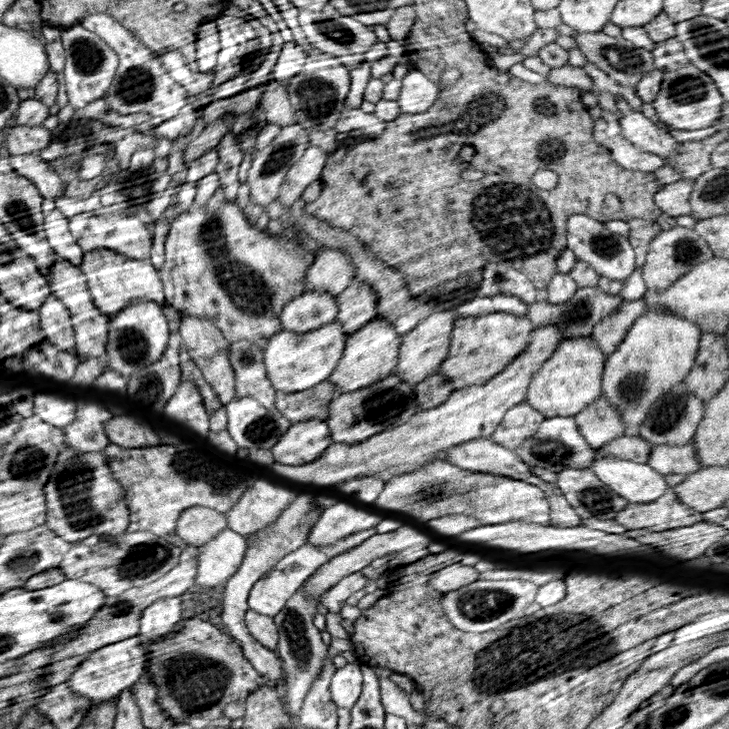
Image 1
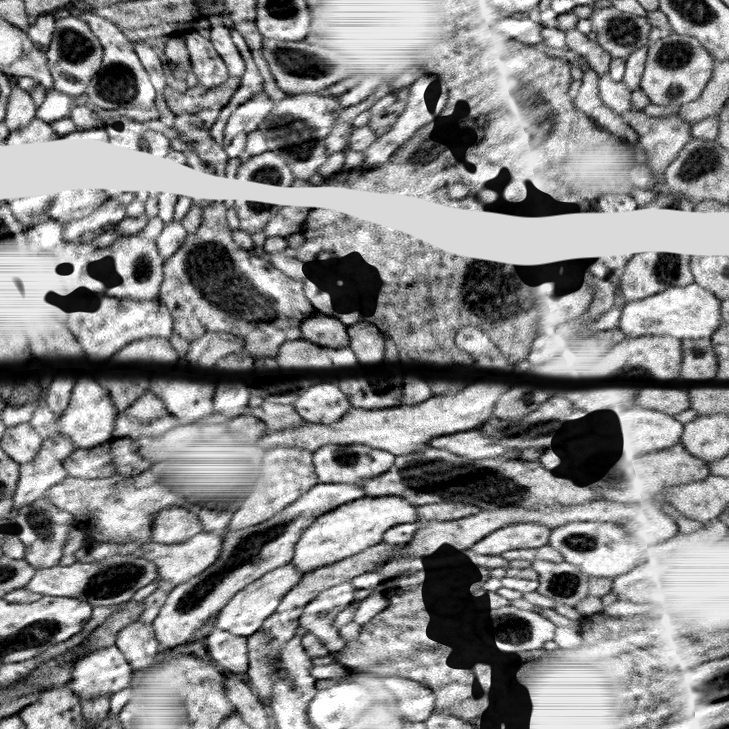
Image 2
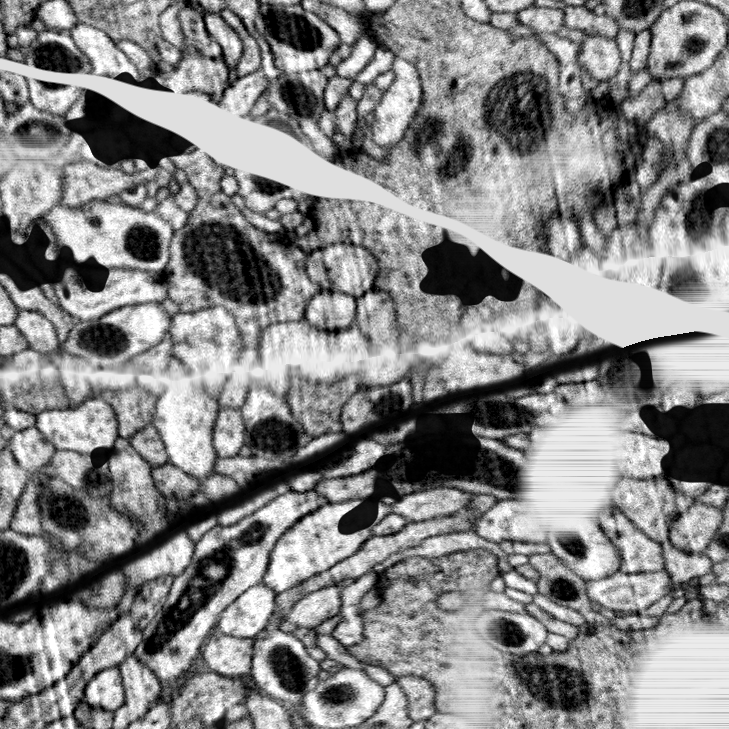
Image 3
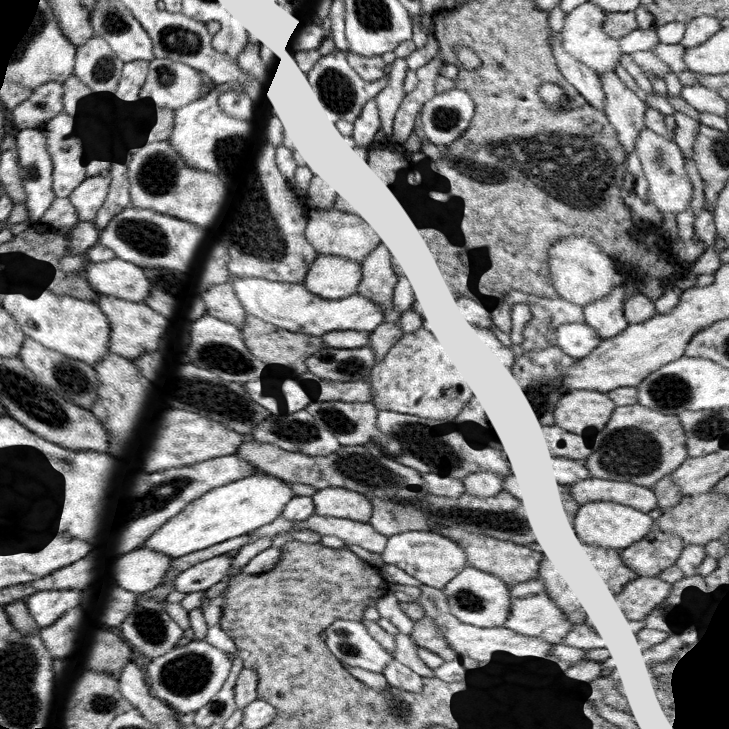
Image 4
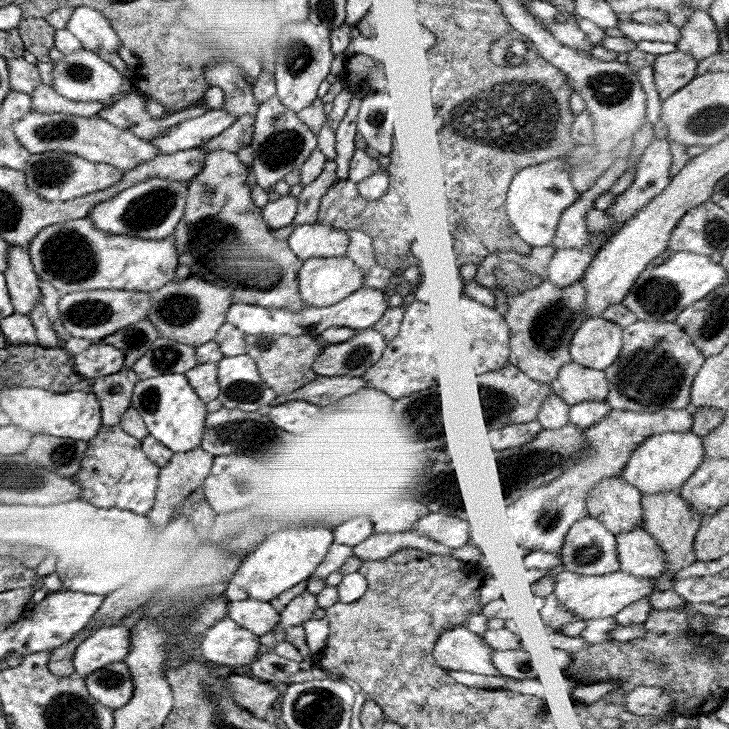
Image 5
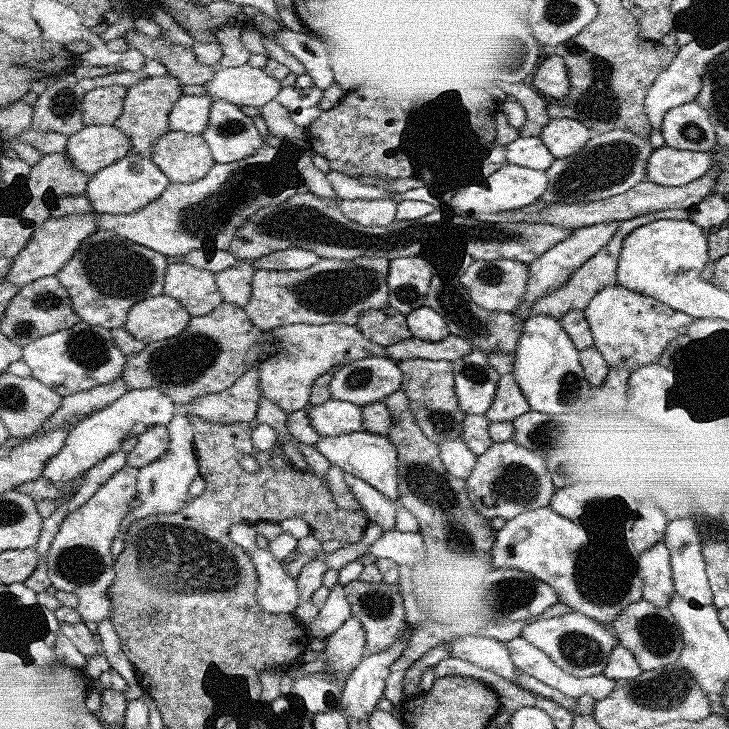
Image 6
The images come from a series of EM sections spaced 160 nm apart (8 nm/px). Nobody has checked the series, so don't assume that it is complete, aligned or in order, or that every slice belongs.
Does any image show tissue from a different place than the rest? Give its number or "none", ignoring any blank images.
none

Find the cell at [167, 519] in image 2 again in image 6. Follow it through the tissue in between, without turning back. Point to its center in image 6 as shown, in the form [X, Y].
[630, 329]

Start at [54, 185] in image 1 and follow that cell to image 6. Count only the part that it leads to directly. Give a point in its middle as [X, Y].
[509, 593]

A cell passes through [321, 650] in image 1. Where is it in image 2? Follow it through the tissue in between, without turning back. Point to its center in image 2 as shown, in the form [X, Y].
[264, 646]

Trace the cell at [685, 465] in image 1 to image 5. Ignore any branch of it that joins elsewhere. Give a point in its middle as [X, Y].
[542, 519]

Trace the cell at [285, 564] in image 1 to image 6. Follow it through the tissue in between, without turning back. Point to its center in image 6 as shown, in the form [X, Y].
[531, 151]

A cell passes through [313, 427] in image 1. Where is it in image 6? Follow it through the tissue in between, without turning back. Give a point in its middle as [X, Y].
[425, 324]

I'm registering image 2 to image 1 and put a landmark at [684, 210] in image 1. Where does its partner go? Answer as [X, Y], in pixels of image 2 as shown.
[666, 186]

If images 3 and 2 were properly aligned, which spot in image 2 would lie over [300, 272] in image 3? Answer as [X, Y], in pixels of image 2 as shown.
[291, 294]

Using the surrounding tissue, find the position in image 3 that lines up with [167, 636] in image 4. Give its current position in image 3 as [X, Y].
[295, 669]

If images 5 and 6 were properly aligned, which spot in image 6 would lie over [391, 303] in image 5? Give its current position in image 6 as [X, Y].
[316, 413]

